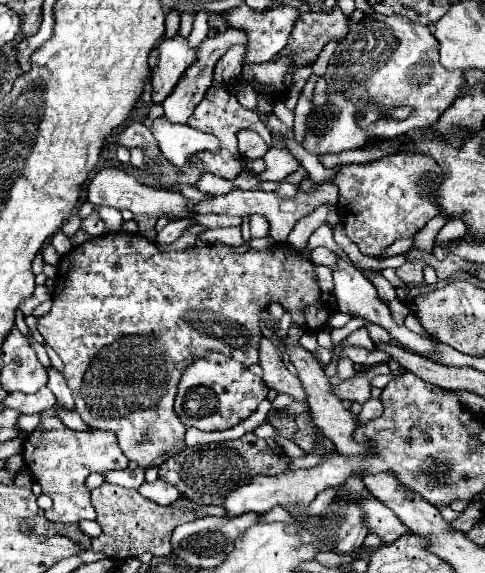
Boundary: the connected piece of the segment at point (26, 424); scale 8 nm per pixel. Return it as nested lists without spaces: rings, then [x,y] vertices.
[[[36,413],[36,414],[32,414],[32,415],[25,415],[22,414],[19,417],[19,427],[21,428],[21,430],[23,430],[23,432],[29,434],[31,433],[35,428],[37,428],[37,426],[40,423],[40,414]]]

